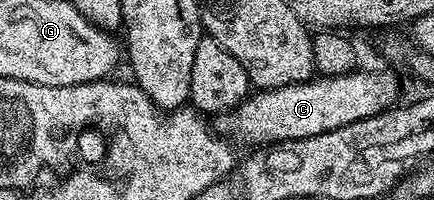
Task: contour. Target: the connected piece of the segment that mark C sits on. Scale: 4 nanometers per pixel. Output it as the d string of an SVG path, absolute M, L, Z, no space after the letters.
M355 68L349 74L343 74L341 76L335 76L334 78L326 78L324 76L314 76L307 82L300 82L299 84L291 84L290 86L284 86L283 88L275 88L274 90L257 90L250 93L249 97L244 98L243 101L234 108L234 110L226 110L223 114L218 114L212 119L211 125L222 138L226 140L234 140L238 138L241 142L257 142L253 144L272 144L275 142L290 142L296 138L306 138L307 136L319 136L323 132L331 132L335 128L343 128L347 124L351 124L355 120L363 120L364 118L370 118L376 114L382 114L383 111L390 109L398 101L397 98L397 78L393 74L384 74L381 70L361 70L361 68Z

